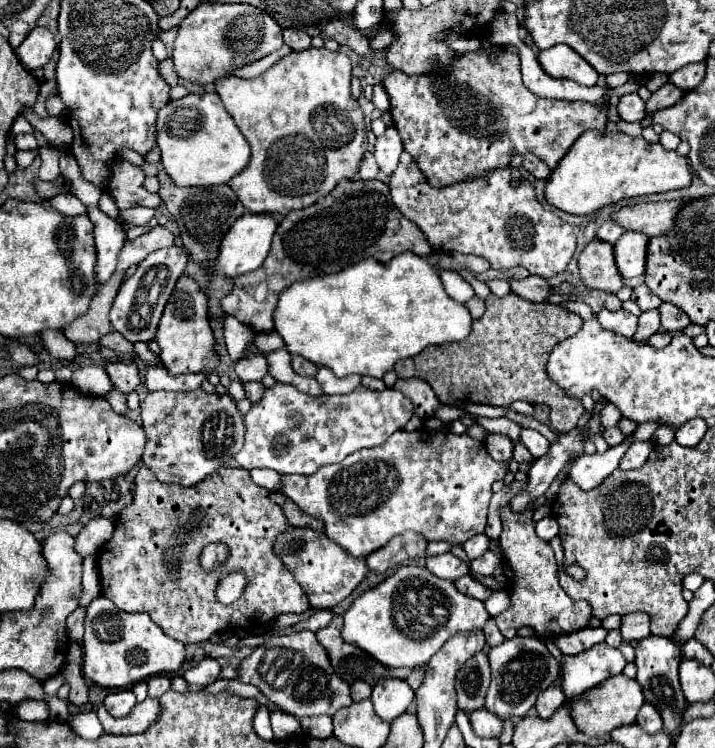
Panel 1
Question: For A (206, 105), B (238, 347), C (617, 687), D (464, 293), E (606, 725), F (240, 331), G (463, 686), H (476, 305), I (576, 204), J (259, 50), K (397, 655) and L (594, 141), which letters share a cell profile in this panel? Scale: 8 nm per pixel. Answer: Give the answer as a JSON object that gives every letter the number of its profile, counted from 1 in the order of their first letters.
{"A":1,"B":2,"C":3,"D":4,"E":3,"F":2,"G":5,"H":6,"I":7,"J":8,"K":9,"L":7}

